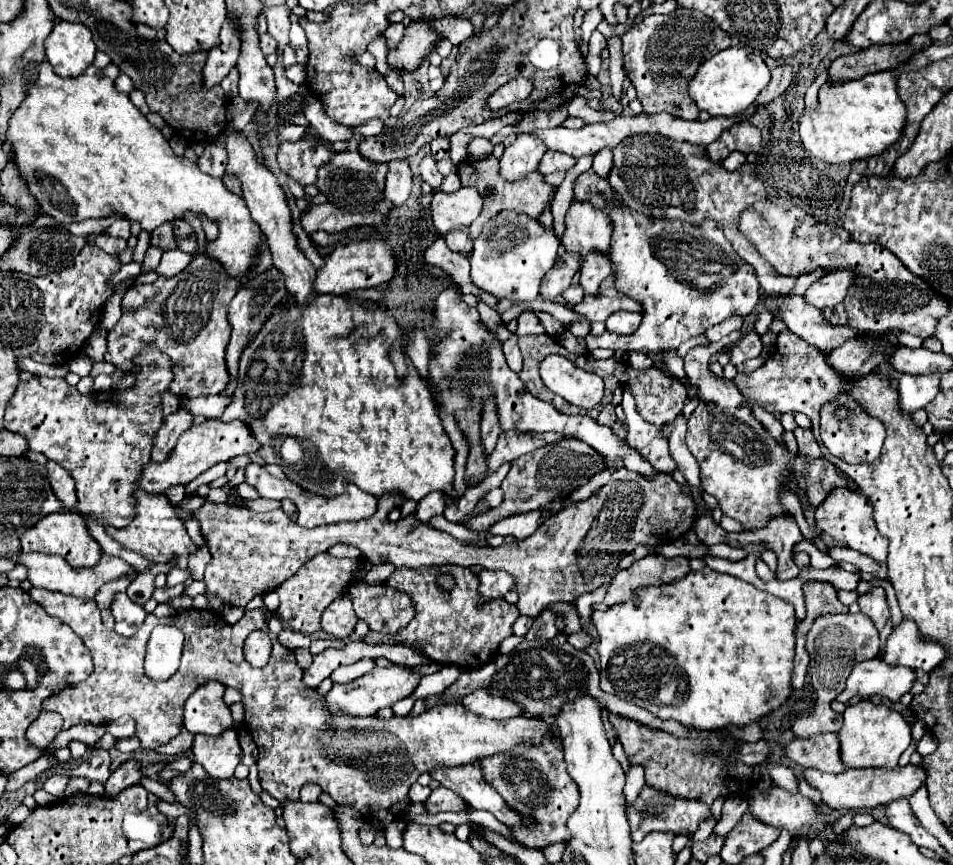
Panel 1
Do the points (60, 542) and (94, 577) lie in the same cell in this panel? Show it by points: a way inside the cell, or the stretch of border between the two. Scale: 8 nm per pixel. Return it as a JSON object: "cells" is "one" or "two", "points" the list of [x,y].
{"cells":"two","points":[[22,551],[60,555],[64,560],[66,560],[68,564],[70,564],[70,566],[80,568],[94,567],[101,560],[103,554]]}

